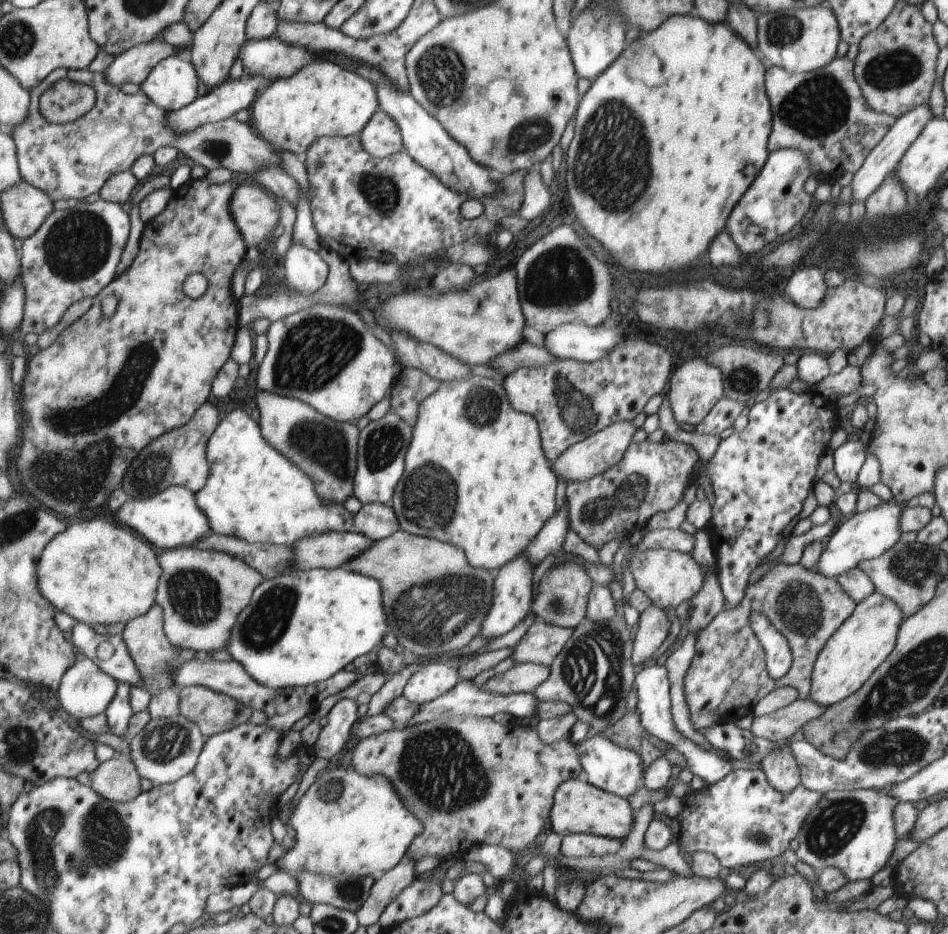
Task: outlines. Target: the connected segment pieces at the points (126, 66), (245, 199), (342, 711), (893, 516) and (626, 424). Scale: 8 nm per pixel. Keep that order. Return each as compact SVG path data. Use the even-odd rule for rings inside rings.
M163 38L160 42L152 40L146 44L134 46L115 57L114 62L106 68L103 72L106 82L108 84L112 82L114 86L118 87L126 82L141 86L156 64L174 54L183 56L178 52L178 48L174 48Z
M259 184L239 185L230 210L248 248L258 246L272 230L276 230L280 220L278 202Z
M341 699L327 714L326 726L320 732L318 740L312 746L315 757L330 760L340 754L350 741L350 730L358 719L357 703L352 699Z
M894 500L883 501L876 508L860 513L855 512L851 517L845 518L838 526L838 530L831 534L814 571L826 578L836 579L840 574L857 568L860 562L882 556L886 550L890 550L899 542L902 534L900 518L904 509L903 504L898 504Z
M632 421L616 422L610 426L603 428L601 431L595 432L592 436L577 442L576 444L566 448L551 465L552 472L556 474L558 482L586 482L594 476L602 474L611 466L616 466L620 462L626 448L632 444L632 436L634 436L637 428Z

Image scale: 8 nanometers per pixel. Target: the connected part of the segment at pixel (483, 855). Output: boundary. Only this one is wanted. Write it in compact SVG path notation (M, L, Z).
M475 846L467 852L464 860L482 862L487 871L496 878L498 882L505 880L509 873L516 868L516 854L504 846Z

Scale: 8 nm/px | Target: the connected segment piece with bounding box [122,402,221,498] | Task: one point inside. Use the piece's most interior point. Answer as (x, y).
(178, 458)

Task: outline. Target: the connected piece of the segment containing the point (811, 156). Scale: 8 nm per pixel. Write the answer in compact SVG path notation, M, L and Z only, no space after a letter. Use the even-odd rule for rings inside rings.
M848 57L834 58L832 62L829 62L825 67L820 68L816 71L809 71L808 73L789 73L787 70L779 66L768 66L765 72L765 87L766 92L771 104L772 116L773 116L773 126L768 139L768 152L774 153L776 150L782 150L782 148L794 148L800 150L803 154L806 154L808 162L810 162L811 168L818 168L818 172L822 172L822 178L817 178L818 181L822 182L826 179L826 176L832 176L832 172L852 172L854 174L864 162L867 154L884 138L884 135L892 128L892 125L896 122L897 118L884 114L877 113L873 111L866 99L863 97L862 89L858 84L855 77L855 61L848 59Z

